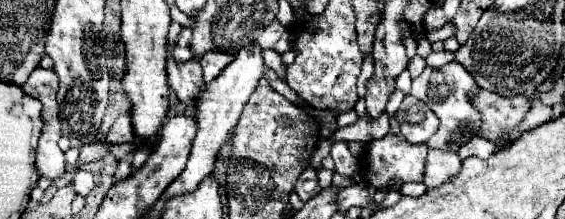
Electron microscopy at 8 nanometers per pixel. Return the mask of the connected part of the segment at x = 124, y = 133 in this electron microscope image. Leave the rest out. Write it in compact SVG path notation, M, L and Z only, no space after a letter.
M124 114L116 120L116 124L108 132L108 142L120 144L120 142L136 142L136 134L132 130L132 118L130 114Z

